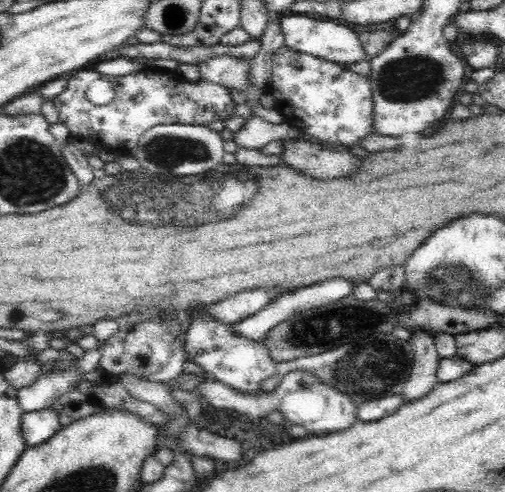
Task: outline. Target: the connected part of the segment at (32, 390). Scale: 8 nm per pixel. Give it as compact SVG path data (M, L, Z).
M69 362L70 370L64 374L50 374L45 369L45 375L41 375L33 383L27 387L21 387L16 391L17 400L23 413L31 413L33 411L41 411L48 409L54 397L66 392L81 375L76 372L74 362Z

